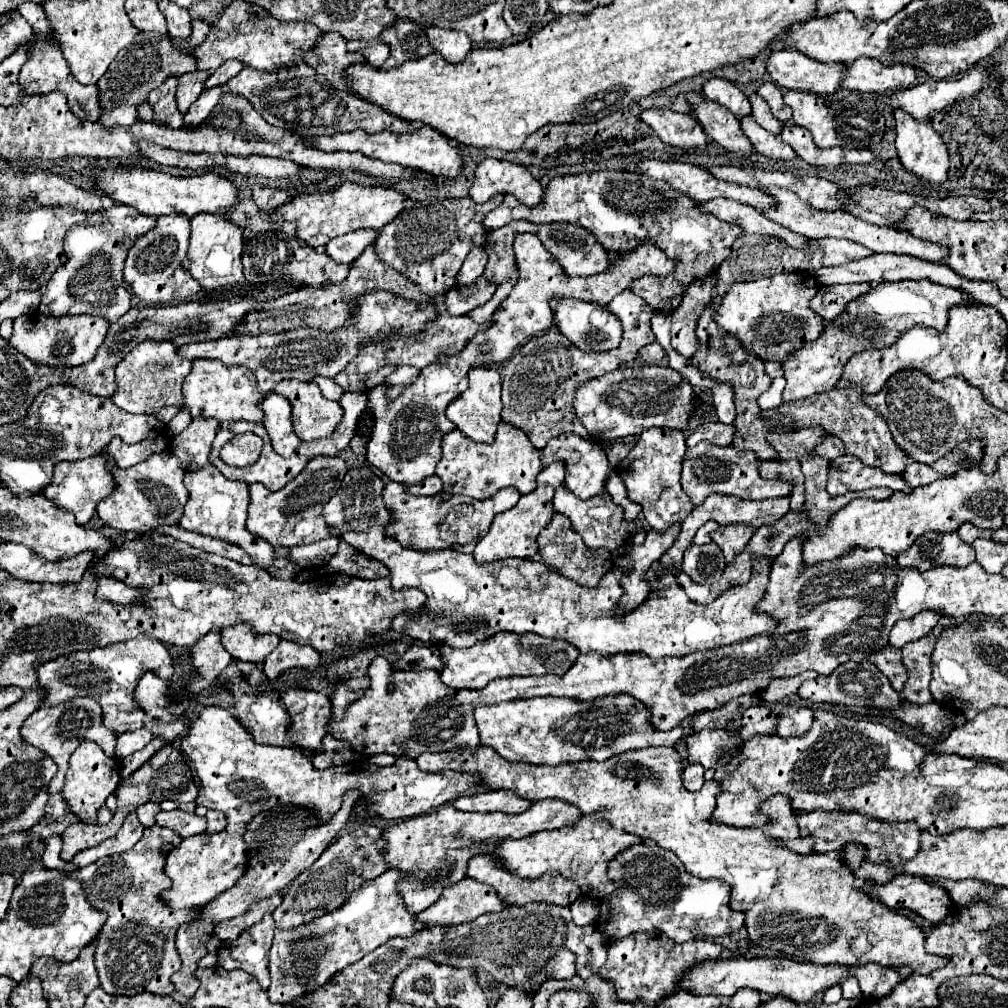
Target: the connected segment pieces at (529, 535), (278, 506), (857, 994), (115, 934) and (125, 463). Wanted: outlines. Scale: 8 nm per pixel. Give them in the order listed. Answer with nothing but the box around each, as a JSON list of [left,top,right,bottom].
[[472,462,564,564],[248,456,348,546],[838,976,862,1000],[68,826,202,996],[106,436,170,468]]

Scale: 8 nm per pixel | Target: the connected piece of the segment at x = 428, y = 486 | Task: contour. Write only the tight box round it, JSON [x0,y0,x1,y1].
[406,474,442,496]

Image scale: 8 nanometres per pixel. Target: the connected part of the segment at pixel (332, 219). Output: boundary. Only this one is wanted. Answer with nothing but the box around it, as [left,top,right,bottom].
[276,182,406,248]

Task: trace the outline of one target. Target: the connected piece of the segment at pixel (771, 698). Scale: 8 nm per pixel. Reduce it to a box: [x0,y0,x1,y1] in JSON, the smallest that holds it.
[760,670,818,704]

